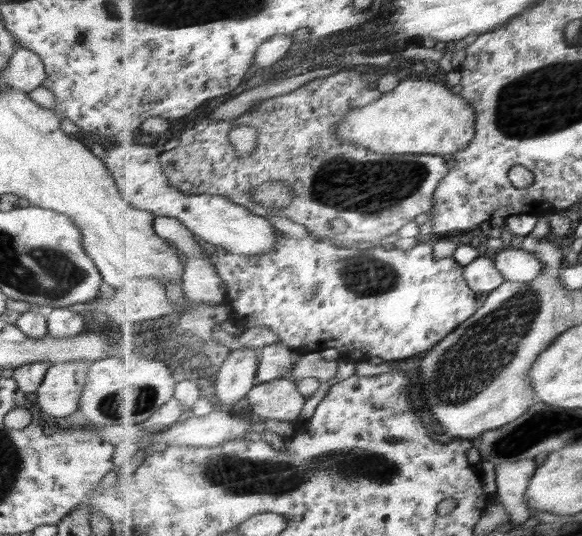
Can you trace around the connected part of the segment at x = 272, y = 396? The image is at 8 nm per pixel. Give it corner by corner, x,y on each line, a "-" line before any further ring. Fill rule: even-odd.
275,379
256,385
248,394
251,415
281,422
301,419
308,398
291,379

